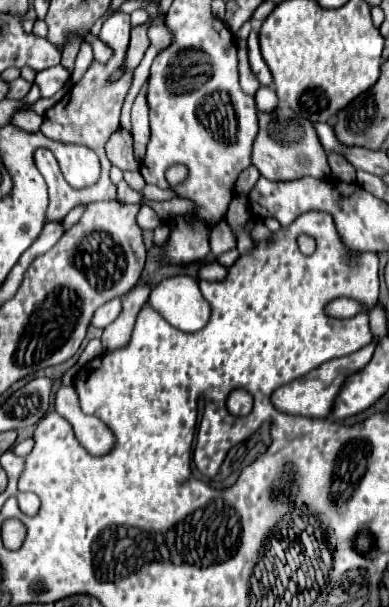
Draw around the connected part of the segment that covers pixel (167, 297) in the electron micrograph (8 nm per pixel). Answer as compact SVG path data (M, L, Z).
M189 276L163 280L153 288L145 304L183 332L197 332L209 320L209 304L203 300L197 280Z

